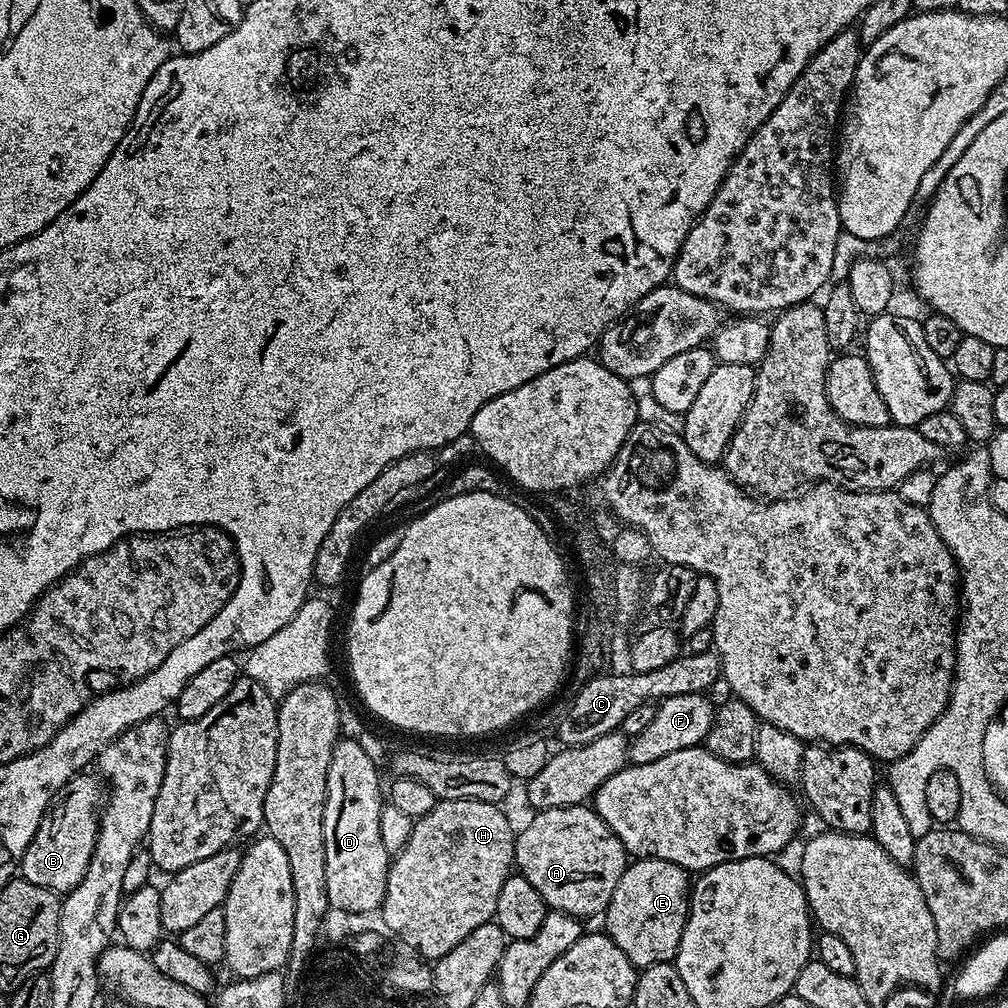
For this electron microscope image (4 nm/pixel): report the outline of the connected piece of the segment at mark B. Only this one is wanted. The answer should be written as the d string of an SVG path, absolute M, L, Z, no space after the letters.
M88 775L75 776L54 794L38 830L34 830L34 838L30 838L30 846L26 846L26 854L22 854L19 875L34 882L34 886L67 894L82 882L86 866L90 866L100 829L98 817L102 811L102 784L95 775Z

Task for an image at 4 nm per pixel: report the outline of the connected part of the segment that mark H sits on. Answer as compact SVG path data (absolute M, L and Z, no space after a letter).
M477 800L439 801L434 806L434 810L430 810L430 814L419 817L413 823L410 842L406 842L406 846L397 856L391 857L388 865L388 877L386 878L386 894L382 905L384 924L398 939L405 940L413 948L411 949L413 953L419 954L418 952L421 952L425 956L421 956L425 961L435 962L442 959L446 954L450 954L450 950L454 950L454 946L458 946L458 942L462 942L462 938L468 937L474 930L478 930L478 926L489 923L495 917L498 893L502 890L502 882L506 882L506 878L513 875L516 858L514 827L512 828L507 814L502 809L503 807L500 804L478 802Z

